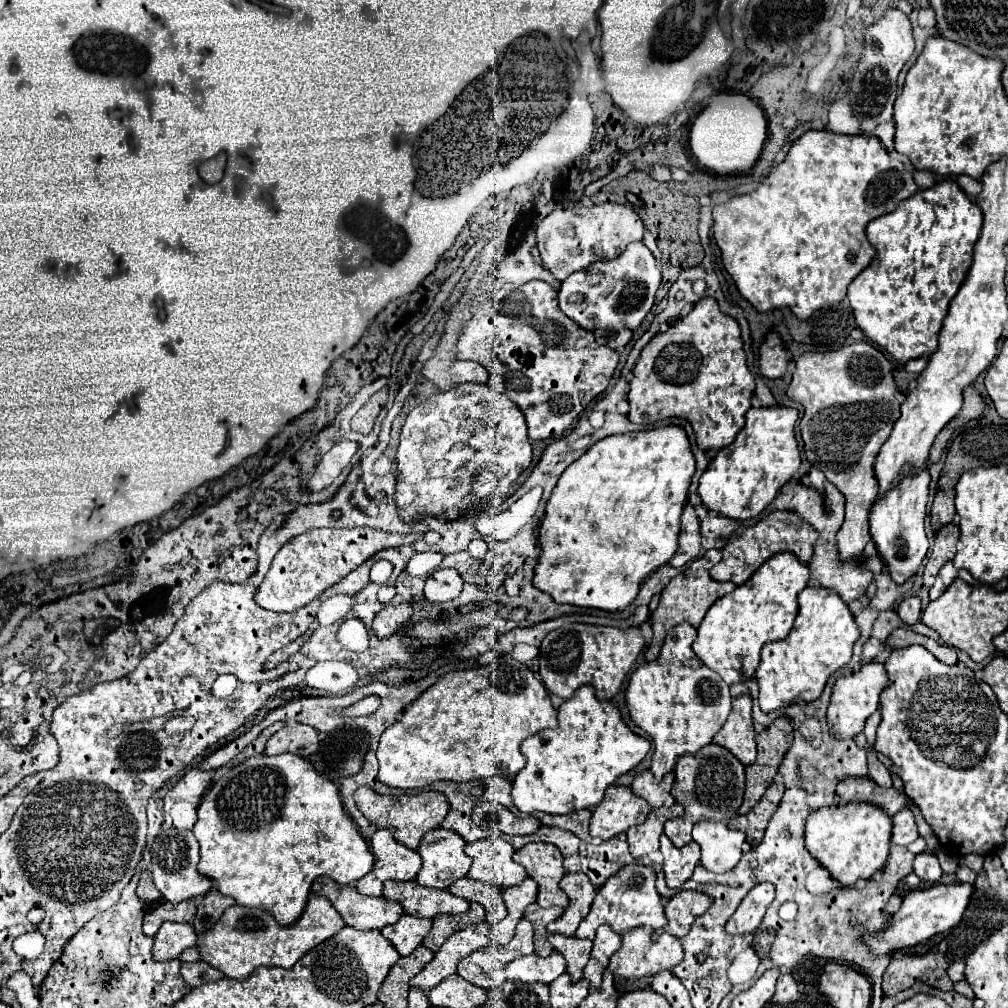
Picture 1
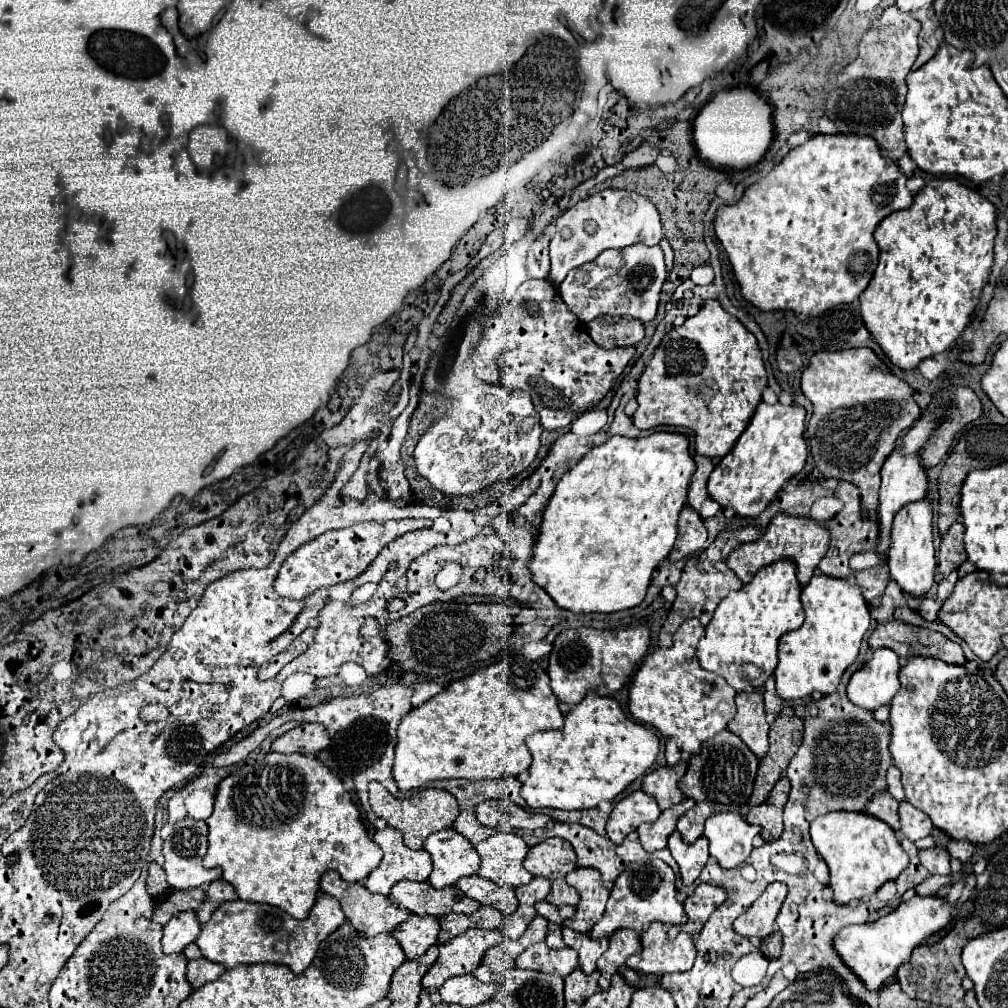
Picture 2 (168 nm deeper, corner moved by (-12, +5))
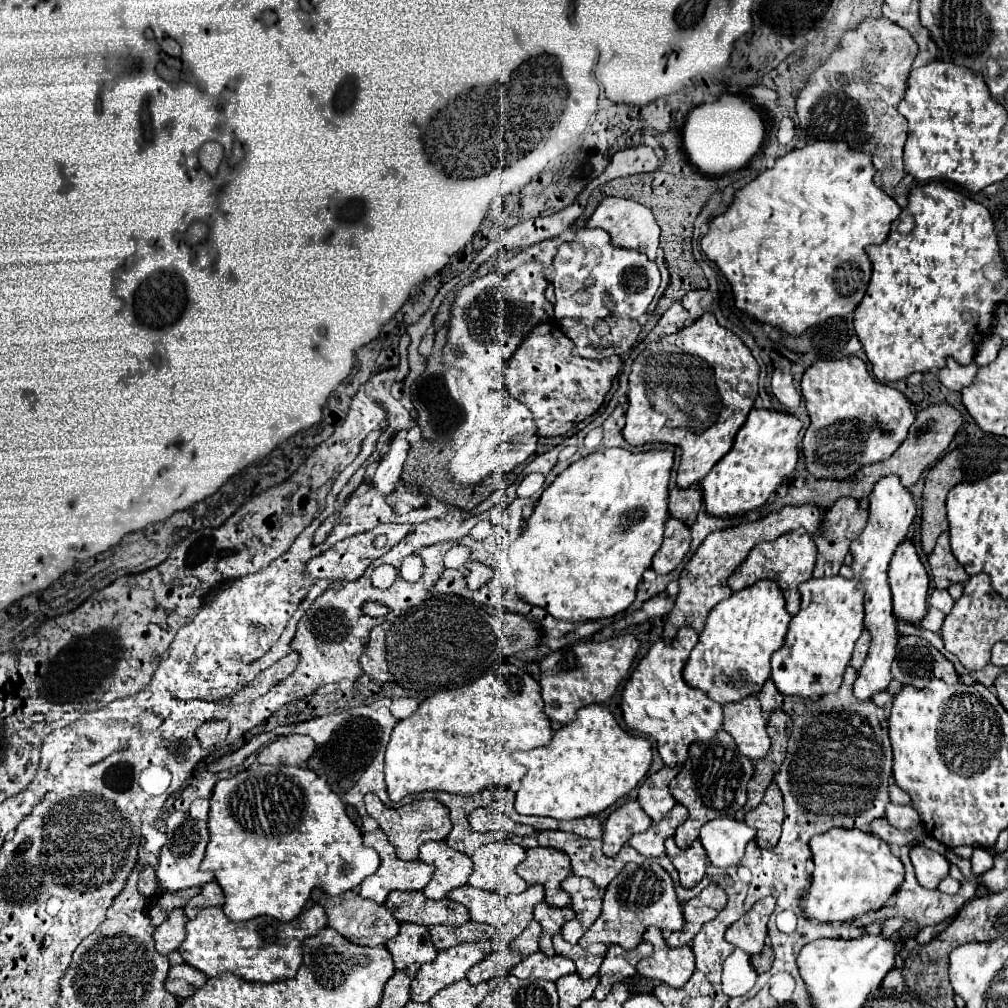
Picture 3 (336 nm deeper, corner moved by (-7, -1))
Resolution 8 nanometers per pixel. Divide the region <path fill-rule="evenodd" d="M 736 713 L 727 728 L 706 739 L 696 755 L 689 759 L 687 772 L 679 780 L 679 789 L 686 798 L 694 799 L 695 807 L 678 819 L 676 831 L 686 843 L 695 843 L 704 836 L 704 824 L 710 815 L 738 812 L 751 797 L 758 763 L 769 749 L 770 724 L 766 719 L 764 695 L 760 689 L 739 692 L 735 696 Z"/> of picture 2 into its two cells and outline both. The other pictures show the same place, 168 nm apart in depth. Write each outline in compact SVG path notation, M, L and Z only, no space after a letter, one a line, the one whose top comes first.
M760 689L739 692L735 696L736 713L727 729L740 737L757 758L764 757L769 749L770 724L766 719L764 695Z
M729 729L719 731L706 739L696 755L689 759L687 772L679 780L679 789L686 798L694 799L695 807L678 819L676 831L686 843L695 843L704 836L704 824L710 815L724 812L738 812L751 797L758 772L757 758L740 737Z

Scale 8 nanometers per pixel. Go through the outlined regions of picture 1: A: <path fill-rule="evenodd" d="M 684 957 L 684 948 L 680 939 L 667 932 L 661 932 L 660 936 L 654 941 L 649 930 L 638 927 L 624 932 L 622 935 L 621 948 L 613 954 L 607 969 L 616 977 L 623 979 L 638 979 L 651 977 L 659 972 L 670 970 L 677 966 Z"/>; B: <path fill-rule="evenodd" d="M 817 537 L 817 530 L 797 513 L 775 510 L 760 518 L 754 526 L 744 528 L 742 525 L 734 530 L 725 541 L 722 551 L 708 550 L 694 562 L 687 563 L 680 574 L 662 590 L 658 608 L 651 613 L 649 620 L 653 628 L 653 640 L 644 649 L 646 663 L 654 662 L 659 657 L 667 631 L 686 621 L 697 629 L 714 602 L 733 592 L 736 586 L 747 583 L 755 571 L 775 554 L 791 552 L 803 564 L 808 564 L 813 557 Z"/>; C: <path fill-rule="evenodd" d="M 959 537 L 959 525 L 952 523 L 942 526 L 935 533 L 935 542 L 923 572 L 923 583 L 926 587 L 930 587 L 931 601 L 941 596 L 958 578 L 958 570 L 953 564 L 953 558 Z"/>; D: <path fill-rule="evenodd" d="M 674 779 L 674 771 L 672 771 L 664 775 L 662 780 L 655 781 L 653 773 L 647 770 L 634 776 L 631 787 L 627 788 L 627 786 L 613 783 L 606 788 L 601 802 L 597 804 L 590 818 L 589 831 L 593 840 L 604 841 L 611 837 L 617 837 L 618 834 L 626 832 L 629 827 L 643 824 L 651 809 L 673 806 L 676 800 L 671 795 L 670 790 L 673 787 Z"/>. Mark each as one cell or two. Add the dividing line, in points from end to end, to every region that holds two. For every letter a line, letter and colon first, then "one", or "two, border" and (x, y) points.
A: one
B: two, border (722, 551), (721, 559), (708, 573), (716, 581), (730, 580), (736, 585)
C: two, border (952, 561), (947, 561), (938, 570), (933, 583), (929, 586)
D: two, border (630, 787), (641, 797), (651, 808)

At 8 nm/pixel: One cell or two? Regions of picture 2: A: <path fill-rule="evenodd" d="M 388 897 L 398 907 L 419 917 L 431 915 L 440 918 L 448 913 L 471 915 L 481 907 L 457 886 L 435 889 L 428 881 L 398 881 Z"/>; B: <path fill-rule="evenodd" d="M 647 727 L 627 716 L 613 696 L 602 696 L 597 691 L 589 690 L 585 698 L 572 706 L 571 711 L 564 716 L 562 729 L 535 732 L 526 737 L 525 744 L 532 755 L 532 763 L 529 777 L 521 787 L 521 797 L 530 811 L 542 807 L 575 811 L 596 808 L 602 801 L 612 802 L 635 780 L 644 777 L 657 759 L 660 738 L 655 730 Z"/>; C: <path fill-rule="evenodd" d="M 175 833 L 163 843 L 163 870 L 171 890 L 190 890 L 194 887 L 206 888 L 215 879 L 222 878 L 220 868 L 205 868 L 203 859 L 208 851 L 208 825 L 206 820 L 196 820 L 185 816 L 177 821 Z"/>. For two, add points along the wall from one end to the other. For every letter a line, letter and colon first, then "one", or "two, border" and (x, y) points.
A: one
B: one
C: one

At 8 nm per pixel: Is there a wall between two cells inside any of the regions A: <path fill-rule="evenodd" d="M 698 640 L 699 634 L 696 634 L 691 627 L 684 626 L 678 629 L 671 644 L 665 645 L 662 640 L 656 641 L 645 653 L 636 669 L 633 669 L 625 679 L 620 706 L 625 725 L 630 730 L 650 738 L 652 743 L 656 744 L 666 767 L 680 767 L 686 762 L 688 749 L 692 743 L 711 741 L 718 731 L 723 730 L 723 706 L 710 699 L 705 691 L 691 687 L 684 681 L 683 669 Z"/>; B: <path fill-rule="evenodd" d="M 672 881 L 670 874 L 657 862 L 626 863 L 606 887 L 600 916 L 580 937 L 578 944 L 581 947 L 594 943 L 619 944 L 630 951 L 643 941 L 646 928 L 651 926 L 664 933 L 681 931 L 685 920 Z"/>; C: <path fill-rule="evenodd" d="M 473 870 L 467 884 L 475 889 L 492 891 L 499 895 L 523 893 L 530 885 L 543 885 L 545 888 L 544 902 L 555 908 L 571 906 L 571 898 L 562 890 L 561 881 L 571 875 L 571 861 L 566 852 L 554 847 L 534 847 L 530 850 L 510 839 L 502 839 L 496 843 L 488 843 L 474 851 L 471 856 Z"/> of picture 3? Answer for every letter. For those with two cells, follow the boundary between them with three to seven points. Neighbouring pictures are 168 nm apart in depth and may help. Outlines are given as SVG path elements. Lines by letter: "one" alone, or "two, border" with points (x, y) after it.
A: one
B: one
C: two, border (525, 850), (524, 857), (515, 867), (515, 870), (529, 885)

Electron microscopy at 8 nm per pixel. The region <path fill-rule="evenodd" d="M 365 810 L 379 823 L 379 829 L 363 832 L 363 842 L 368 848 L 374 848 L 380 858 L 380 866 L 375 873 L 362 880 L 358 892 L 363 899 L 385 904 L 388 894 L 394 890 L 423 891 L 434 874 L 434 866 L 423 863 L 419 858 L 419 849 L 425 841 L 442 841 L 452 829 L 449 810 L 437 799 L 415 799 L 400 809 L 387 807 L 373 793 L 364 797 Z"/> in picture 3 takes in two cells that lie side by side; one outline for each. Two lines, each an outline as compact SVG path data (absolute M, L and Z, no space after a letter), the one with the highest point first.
M373 793L364 797L365 810L370 817L376 819L380 830L386 834L392 845L396 846L396 854L403 860L419 859L419 849L425 841L442 841L452 829L449 810L437 799L415 799L400 809L387 807Z
M380 828L369 833L363 832L363 842L368 848L374 848L380 858L380 866L376 869L376 872L362 880L358 888L359 895L363 899L370 899L376 901L376 903L385 904L388 894L394 890L423 891L424 887L430 882L430 878L434 874L434 866L429 863L423 863L420 858L412 861L400 859L398 854L396 854L396 846L392 845Z

